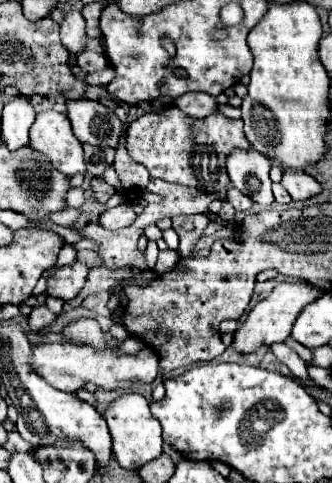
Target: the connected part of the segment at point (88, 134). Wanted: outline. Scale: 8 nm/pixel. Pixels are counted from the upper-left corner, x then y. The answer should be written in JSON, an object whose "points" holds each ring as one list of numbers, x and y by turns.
{"points":[[91,99,67,101,67,117,79,141,97,145,101,149,117,147,123,123,109,107]]}

